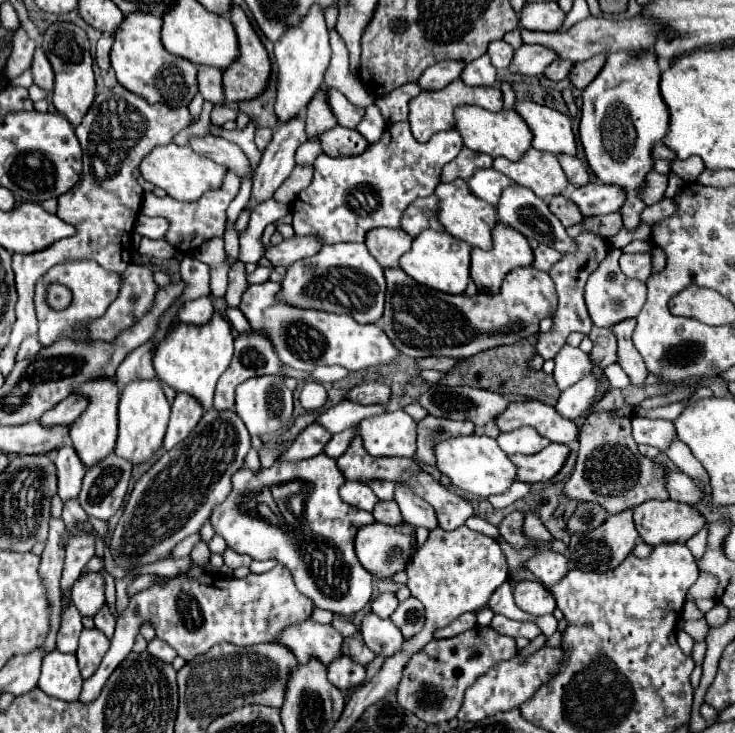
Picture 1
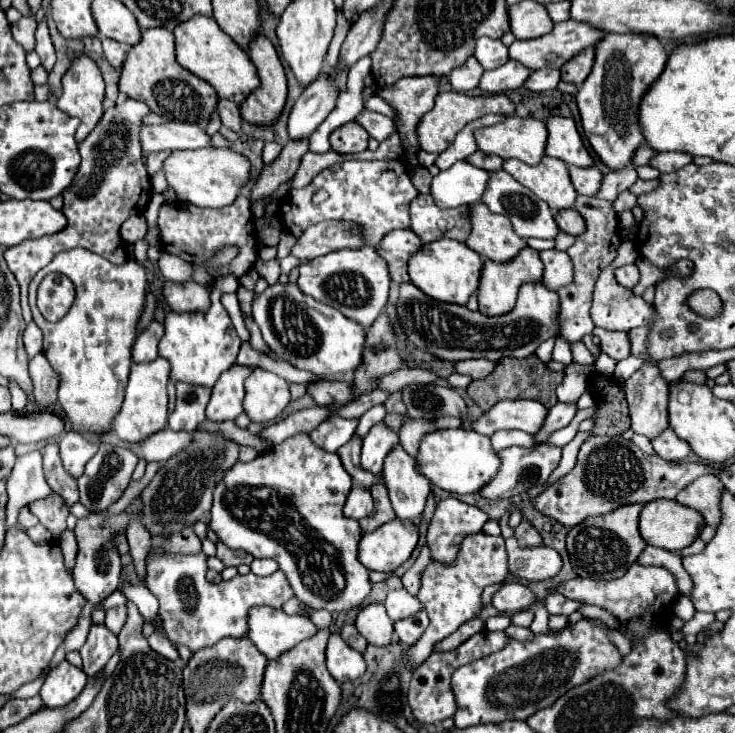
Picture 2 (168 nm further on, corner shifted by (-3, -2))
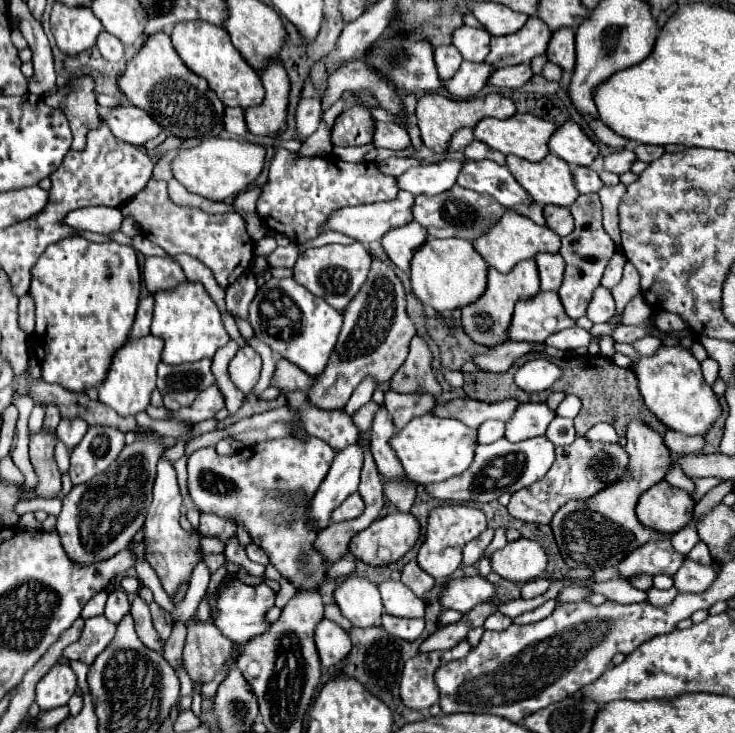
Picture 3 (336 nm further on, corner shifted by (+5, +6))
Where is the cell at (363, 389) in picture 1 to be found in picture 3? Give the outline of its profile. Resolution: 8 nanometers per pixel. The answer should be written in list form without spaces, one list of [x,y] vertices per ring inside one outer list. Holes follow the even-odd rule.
[[[278,359],[270,385],[276,385],[282,395],[290,393],[290,391],[298,391],[298,389],[306,391],[312,385],[312,377],[306,375],[304,371],[300,371],[294,363],[290,363],[286,359]]]

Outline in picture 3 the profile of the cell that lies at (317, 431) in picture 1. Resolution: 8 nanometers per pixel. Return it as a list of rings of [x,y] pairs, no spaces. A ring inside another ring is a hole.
[[[366,377],[366,379],[356,387],[356,391],[352,393],[352,397],[350,397],[350,401],[346,403],[344,411],[346,411],[348,415],[352,415],[354,411],[358,411],[360,405],[364,405],[366,401],[372,399],[372,393],[376,391],[376,387],[378,387],[378,381],[376,381],[374,377]]]

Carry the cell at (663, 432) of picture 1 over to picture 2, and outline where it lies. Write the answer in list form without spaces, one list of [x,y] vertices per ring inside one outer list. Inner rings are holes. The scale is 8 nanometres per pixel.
[[[670,427],[664,429],[660,435],[656,435],[656,439],[652,439],[652,445],[656,455],[660,455],[666,461],[680,461],[690,455],[688,443],[678,439],[678,435]]]

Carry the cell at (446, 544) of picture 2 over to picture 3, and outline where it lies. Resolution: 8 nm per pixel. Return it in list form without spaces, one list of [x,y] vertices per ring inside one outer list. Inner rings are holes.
[[[446,505],[436,507],[428,519],[426,541],[418,551],[418,565],[434,579],[450,577],[462,565],[462,549],[468,541],[476,539],[486,529],[486,517],[480,509],[468,505]]]

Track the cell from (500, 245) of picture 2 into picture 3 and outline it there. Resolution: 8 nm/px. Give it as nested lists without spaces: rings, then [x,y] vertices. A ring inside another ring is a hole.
[[[508,211],[500,219],[500,223],[496,223],[492,231],[488,231],[488,235],[482,235],[480,239],[474,241],[474,247],[476,251],[480,251],[480,255],[490,267],[498,269],[500,273],[508,273],[518,261],[534,259],[538,253],[558,253],[560,239],[548,227],[540,227],[530,219],[524,219],[524,215],[516,215],[514,211]]]

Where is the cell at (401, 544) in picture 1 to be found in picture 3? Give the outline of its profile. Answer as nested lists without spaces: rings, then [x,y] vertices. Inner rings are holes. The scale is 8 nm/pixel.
[[[392,511],[382,519],[376,519],[368,529],[360,531],[358,535],[352,537],[350,543],[350,553],[372,566],[386,566],[398,559],[402,559],[420,539],[420,525],[412,513],[402,513],[402,511]]]

